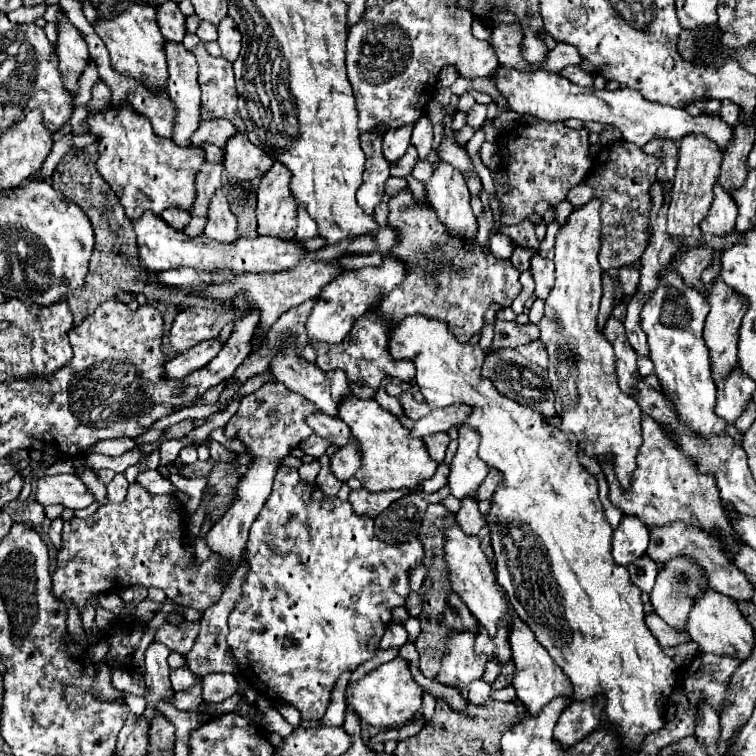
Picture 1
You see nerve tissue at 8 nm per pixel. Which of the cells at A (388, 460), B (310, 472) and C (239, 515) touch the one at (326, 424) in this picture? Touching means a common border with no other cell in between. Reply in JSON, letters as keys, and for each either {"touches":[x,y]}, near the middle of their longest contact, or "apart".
{"A":{"touches":[348,426]},"B":"apart","C":{"touches":[307,422]}}

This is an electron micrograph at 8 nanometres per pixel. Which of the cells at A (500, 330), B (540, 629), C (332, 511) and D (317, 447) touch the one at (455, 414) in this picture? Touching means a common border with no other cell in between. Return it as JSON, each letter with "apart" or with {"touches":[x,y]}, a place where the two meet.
{"A":"apart","B":{"touches":[455,404]},"C":"apart","D":"apart"}

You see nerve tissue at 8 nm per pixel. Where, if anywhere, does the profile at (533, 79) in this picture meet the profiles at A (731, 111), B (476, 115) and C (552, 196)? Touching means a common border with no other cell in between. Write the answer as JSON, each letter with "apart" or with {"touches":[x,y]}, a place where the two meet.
{"A":{"touches":[724,121]},"B":"apart","C":{"touches":[552,122]}}

